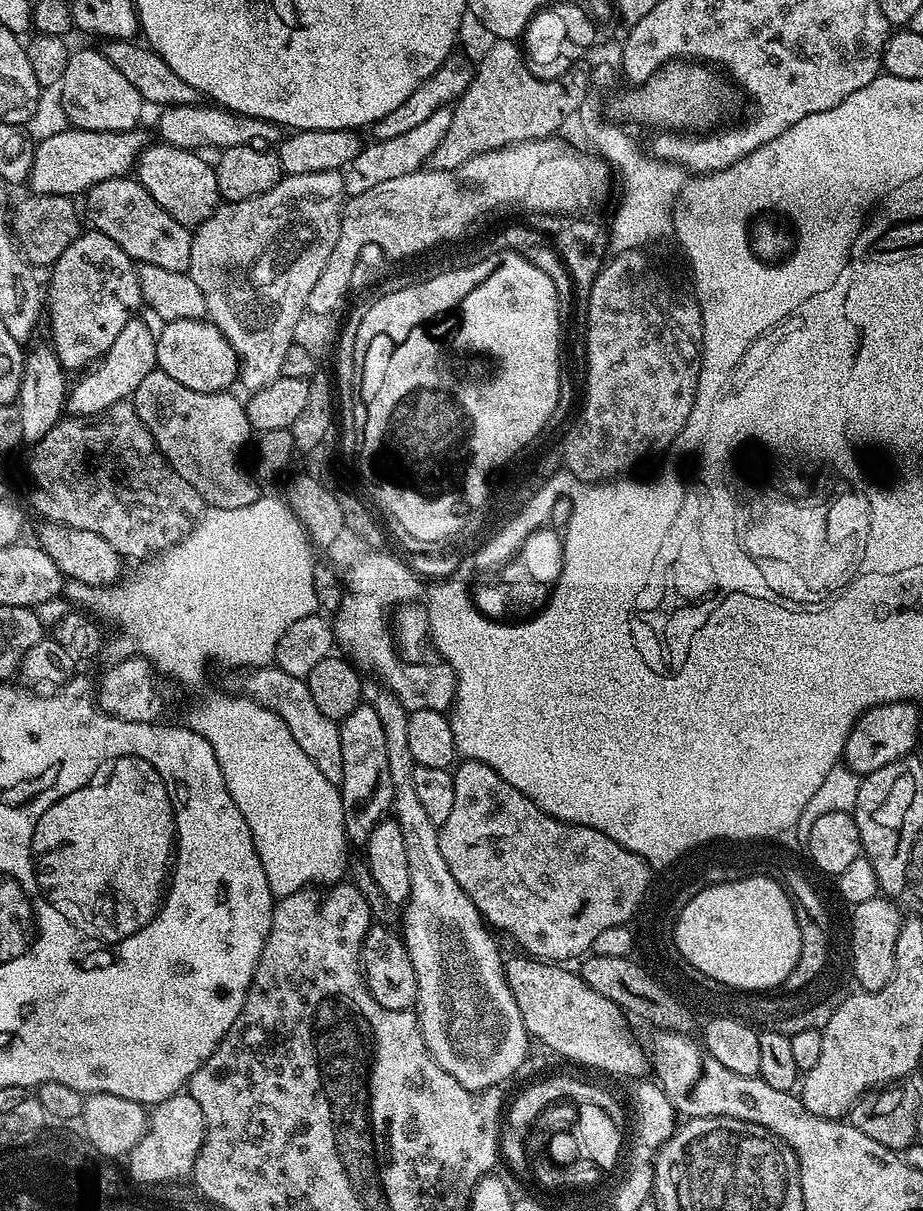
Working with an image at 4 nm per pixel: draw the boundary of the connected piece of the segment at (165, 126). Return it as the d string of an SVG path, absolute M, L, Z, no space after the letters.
M203 103L173 104L165 107L161 111L164 113L160 116L159 139L163 143L173 144L175 148L193 150L204 150L204 147L223 150L239 144L252 144L255 136L261 136L264 140L274 140L274 142L281 139L282 132L277 125L258 120L255 116L241 116L238 112L229 112L228 109L219 106L204 107Z

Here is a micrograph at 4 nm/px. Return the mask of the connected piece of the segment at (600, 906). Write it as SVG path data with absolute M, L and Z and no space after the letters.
M464 760L457 763L452 772L452 781L454 782L454 810L450 810L450 818L446 818L446 822L439 825L442 858L446 858L446 866L450 866L450 874L454 874L454 882L462 886L462 890L472 899L474 906L493 929L501 928L506 935L513 936L528 951L525 953L529 957L541 962L568 962L564 960L575 961L583 957L595 945L598 934L602 934L604 930L628 924L626 918L629 913L632 913L633 907L644 892L645 885L648 884L648 872L645 872L644 864L640 860L630 856L628 852L621 851L616 844L609 843L601 832L590 826L567 824L564 820L556 820L550 814L546 814L534 801L526 798L522 790L510 786L506 778L502 778L493 768L482 762Z

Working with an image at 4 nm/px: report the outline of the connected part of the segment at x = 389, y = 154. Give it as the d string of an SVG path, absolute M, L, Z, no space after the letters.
M441 106L421 122L414 130L406 130L406 134L398 134L398 138L377 140L363 145L356 158L343 169L344 191L349 197L360 195L366 190L374 190L382 182L391 182L393 178L402 178L402 174L416 174L431 161L434 150L446 138L446 130L450 130L452 108Z

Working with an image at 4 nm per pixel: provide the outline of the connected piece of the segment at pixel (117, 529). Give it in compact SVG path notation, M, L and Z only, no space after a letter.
M131 399L114 402L97 416L72 414L61 418L44 438L31 445L30 452L28 476L32 479L32 489L28 492L28 500L41 521L90 530L90 534L106 538L106 542L110 542L124 558L148 558L159 554L165 548L179 544L193 527L192 511L198 505L197 494L190 482L172 469L150 430L142 418L138 418L138 410Z

